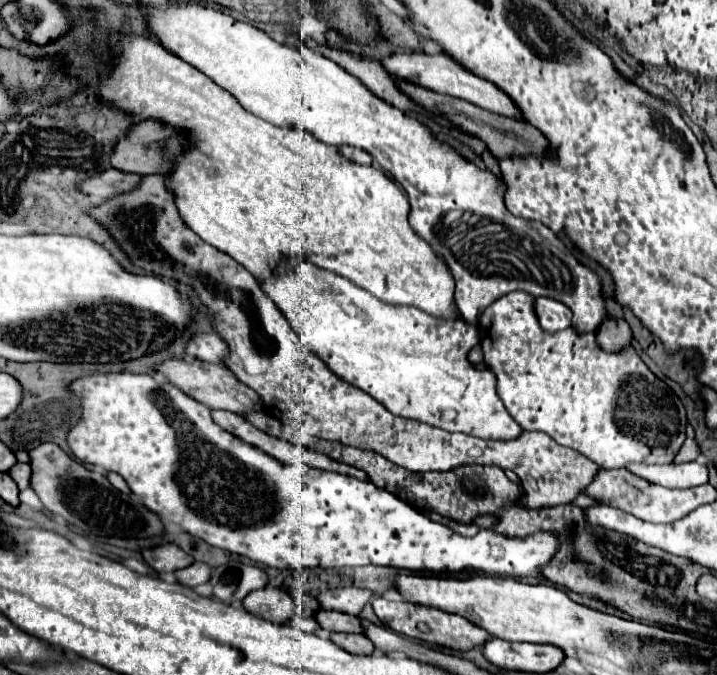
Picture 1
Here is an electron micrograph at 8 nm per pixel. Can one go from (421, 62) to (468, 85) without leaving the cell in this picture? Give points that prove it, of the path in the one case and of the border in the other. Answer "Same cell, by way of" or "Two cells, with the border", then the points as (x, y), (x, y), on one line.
Same cell, by way of (461, 75)

